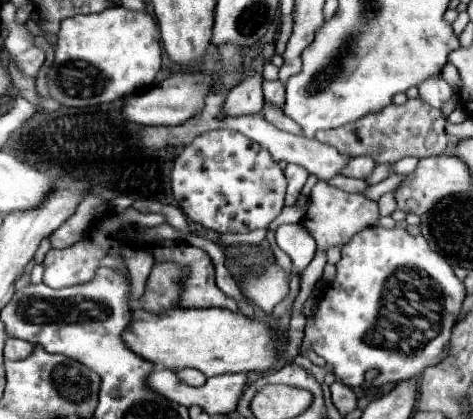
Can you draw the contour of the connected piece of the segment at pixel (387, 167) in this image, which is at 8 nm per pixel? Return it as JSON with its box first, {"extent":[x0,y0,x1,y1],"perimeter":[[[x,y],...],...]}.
{"extent":[368,163,394,185],"perimeter":[[[382,163],[382,165],[378,165],[378,167],[374,169],[374,175],[370,175],[368,183],[370,183],[370,185],[380,183],[382,179],[386,179],[386,177],[392,173],[392,167],[394,167],[394,165],[390,165],[390,163]]]}

